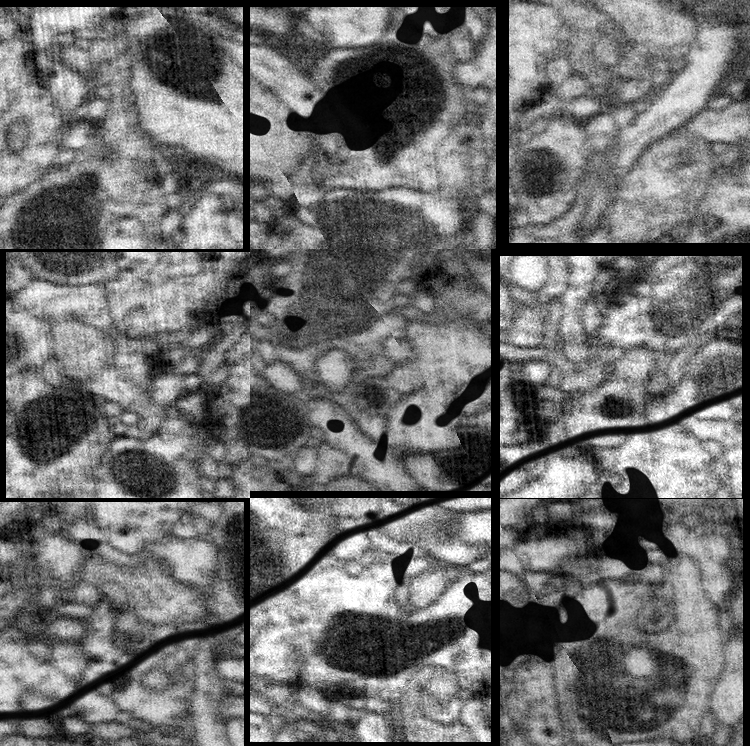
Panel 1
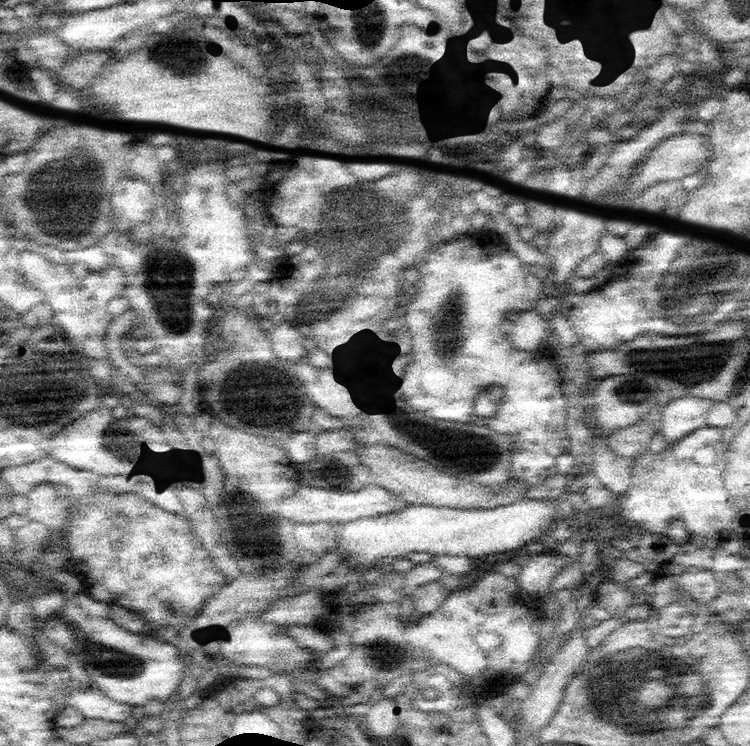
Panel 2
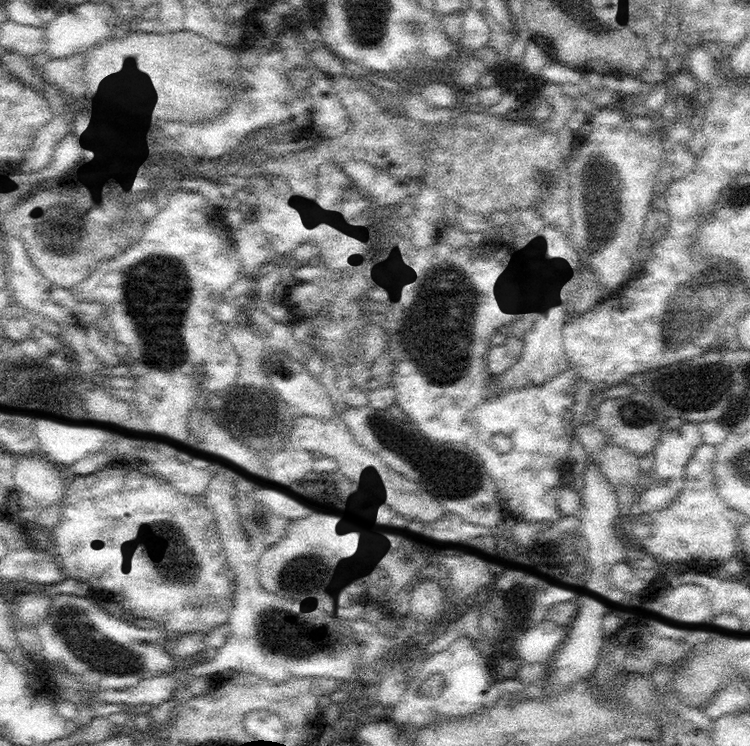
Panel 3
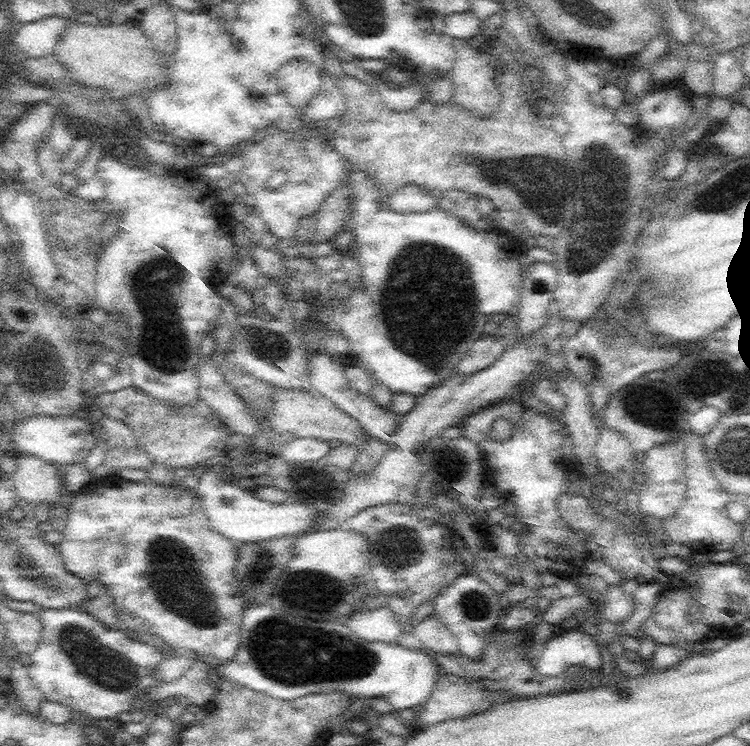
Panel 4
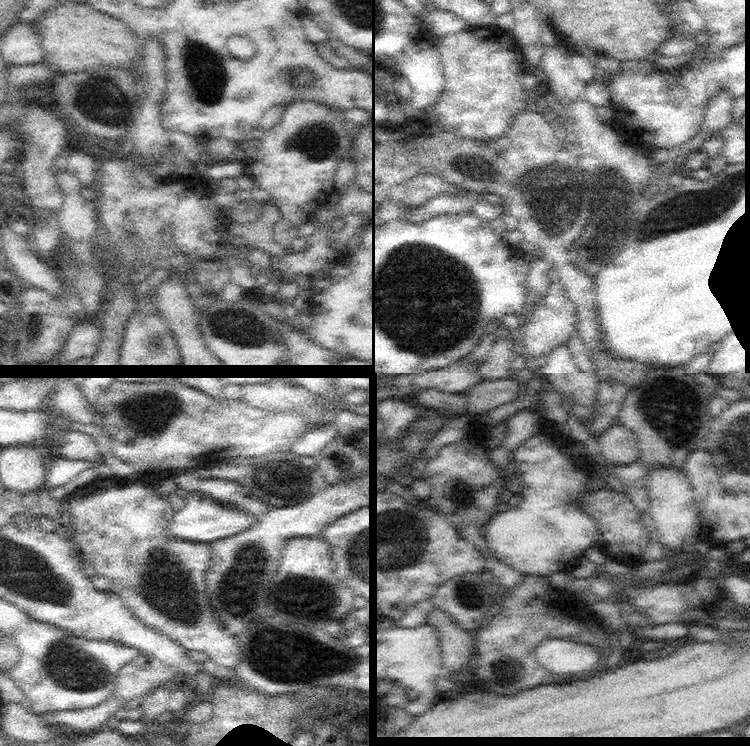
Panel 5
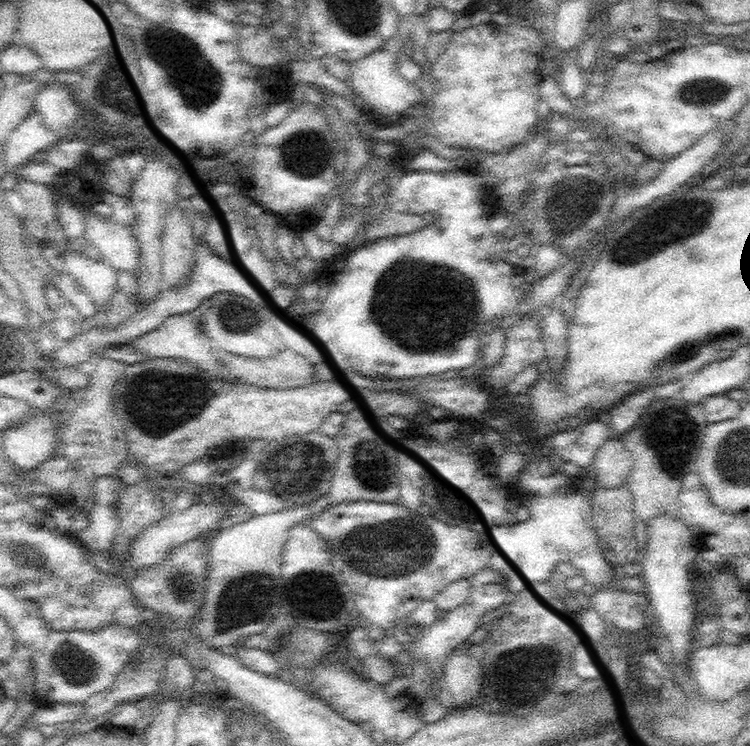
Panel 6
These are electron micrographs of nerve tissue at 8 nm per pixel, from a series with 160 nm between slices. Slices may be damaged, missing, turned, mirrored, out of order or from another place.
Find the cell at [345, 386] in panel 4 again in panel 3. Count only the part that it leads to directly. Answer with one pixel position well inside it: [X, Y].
[457, 477]

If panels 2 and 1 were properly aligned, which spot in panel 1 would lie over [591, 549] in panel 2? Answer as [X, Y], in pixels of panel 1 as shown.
[573, 537]

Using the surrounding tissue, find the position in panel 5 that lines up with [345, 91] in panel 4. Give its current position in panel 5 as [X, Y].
[348, 86]

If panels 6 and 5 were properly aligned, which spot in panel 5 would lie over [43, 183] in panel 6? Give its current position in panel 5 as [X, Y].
[31, 181]

